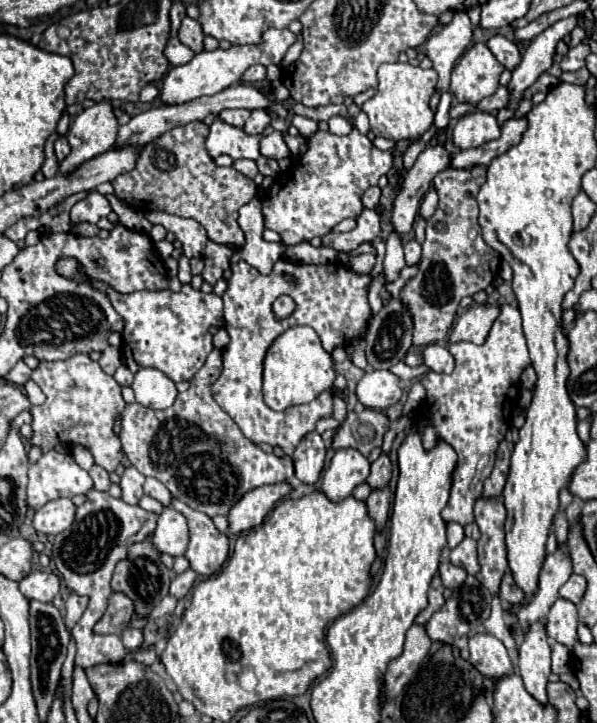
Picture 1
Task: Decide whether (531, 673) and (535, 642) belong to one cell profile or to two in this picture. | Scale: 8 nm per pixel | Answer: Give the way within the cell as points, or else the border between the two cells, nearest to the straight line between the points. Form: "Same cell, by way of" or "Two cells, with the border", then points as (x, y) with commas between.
Same cell, by way of (537, 650)

